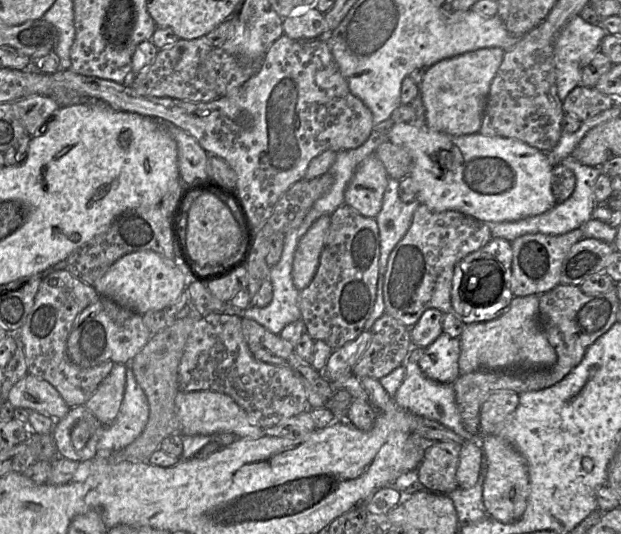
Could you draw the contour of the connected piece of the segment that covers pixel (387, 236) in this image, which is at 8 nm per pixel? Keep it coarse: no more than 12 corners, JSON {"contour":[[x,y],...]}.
{"contour":[[389,179],[375,218],[380,238],[375,304],[364,330],[385,313],[388,258],[409,230],[418,199],[403,202]]}

